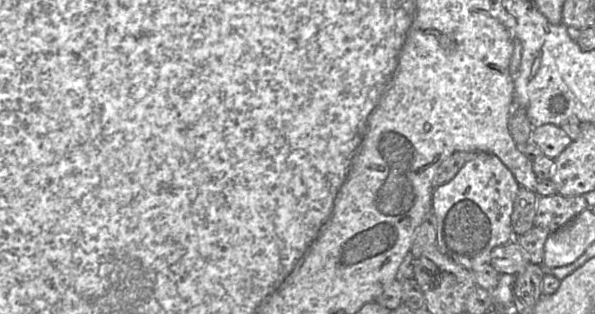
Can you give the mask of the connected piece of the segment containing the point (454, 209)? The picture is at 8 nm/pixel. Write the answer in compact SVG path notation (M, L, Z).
M478 152L448 183L433 191L432 211L436 219L436 247L439 252L470 271L489 264L493 249L514 239L511 214L519 187L512 172L497 156Z

